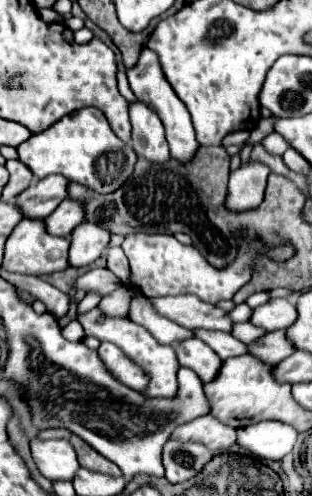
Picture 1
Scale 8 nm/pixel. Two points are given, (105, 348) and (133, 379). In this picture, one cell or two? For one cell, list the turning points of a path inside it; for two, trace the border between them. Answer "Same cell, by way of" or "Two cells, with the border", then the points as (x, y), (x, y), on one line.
Same cell, by way of (115, 365)

